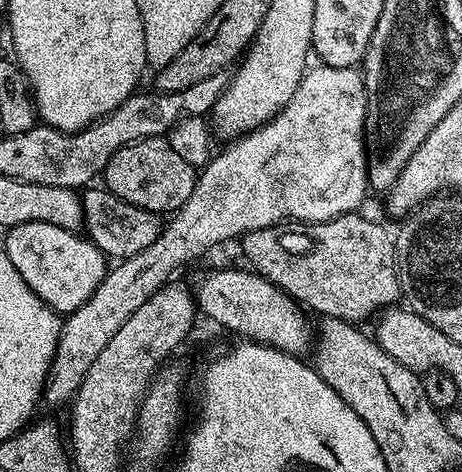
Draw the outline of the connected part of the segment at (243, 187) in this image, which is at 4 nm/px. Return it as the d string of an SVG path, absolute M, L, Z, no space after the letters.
M314 64L307 69L305 76L300 80L300 84L296 88L296 96L292 98L280 111L280 113L270 122L266 122L262 126L257 126L255 130L248 134L243 134L241 138L231 141L227 150L222 150L213 155L205 166L201 167L200 173L195 177L194 187L192 188L192 196L188 196L188 200L182 205L181 210L177 211L176 216L171 217L165 223L162 233L151 246L145 248L139 254L130 258L121 259L117 264L111 265L107 269L106 275L102 277L102 283L96 288L96 292L92 292L92 296L88 299L79 310L75 310L73 314L65 319L62 328L61 340L58 342L57 351L54 354L54 362L50 365L50 374L46 378L46 389L44 391L44 402L50 406L58 406L61 402L69 403L74 395L78 393L80 384L84 380L84 376L88 372L88 368L92 368L92 363L96 361L96 356L100 356L100 351L108 345L108 340L112 340L112 336L116 336L116 332L120 332L120 324L124 324L124 320L128 320L128 316L132 316L132 312L136 312L136 308L140 308L140 304L144 304L144 300L151 298L161 286L167 285L175 277L174 274L181 266L186 266L189 262L194 262L197 258L202 258L209 252L213 246L218 246L221 242L226 242L229 238L234 240L241 239L243 234L252 232L253 230L263 230L269 226L281 226L284 220L290 224L309 224L311 222L327 222L333 218L339 218L342 214L353 214L359 209L358 205L365 200L368 195L368 179L366 176L366 167L368 165L368 153L366 154L366 138L368 142L368 119L366 116L366 84L362 79L361 69L353 66L345 66L344 68L336 68L335 66L327 66L325 64Z

